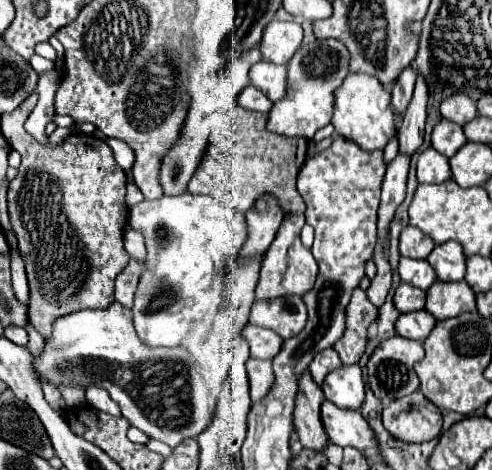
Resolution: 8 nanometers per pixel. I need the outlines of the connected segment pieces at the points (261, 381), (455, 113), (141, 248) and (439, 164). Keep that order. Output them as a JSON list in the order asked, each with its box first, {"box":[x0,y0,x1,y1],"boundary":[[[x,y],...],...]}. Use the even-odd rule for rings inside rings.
[{"box":[246,359,274,403],"boundary":[[[248,359],[246,361],[246,371],[248,371],[248,381],[250,381],[250,397],[252,403],[260,401],[262,395],[268,395],[274,383],[274,373],[272,373],[272,363],[260,361],[260,359]]]},{"box":[440,93,476,125],"boundary":[[[456,93],[450,95],[448,99],[442,101],[440,113],[444,119],[454,121],[458,125],[466,125],[476,117],[476,103],[466,95],[466,93]]]},{"box":[124,231,146,257],"boundary":[[[126,231],[124,233],[124,247],[128,251],[130,257],[146,257],[146,245],[144,245],[144,237],[138,231]]]},{"box":[418,147,450,183],"boundary":[[[428,147],[418,157],[418,183],[442,183],[450,179],[450,165],[444,155]]]}]

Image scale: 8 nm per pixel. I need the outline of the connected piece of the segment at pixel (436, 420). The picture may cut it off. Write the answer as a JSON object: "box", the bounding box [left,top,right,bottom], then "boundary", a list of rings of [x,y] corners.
{"box":[382,393,442,443],"boundary":[[[414,393],[384,407],[382,423],[396,439],[420,443],[440,433],[442,415],[432,401],[426,401],[420,393]]]}

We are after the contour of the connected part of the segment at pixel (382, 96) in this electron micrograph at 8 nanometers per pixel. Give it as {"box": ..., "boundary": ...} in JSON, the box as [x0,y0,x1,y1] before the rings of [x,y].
{"box":[332,73,394,149],"boundary":[[[348,73],[344,83],[336,89],[334,95],[334,115],[332,125],[336,133],[358,143],[362,149],[382,149],[388,139],[394,135],[394,113],[390,107],[390,91],[378,79],[364,73]]]}

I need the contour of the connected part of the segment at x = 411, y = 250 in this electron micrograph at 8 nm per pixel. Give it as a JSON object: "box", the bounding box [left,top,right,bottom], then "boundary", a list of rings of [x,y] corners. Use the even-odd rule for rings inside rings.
{"box":[400,225,434,259],"boundary":[[[412,225],[404,227],[402,229],[402,235],[400,235],[400,253],[404,257],[410,257],[410,259],[426,259],[430,255],[430,251],[434,249],[434,241]]]}

